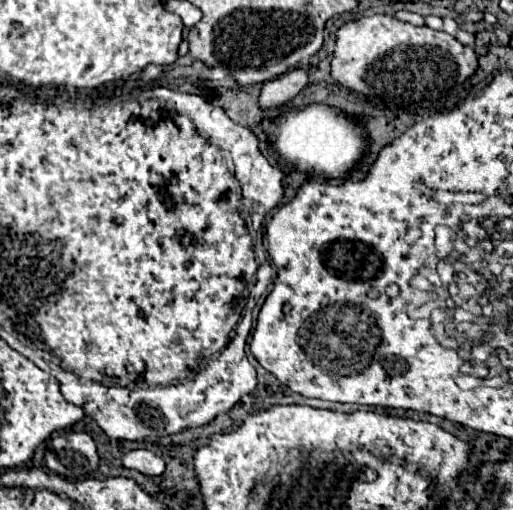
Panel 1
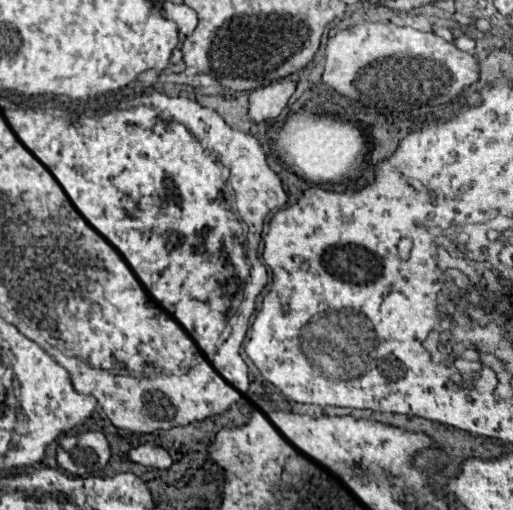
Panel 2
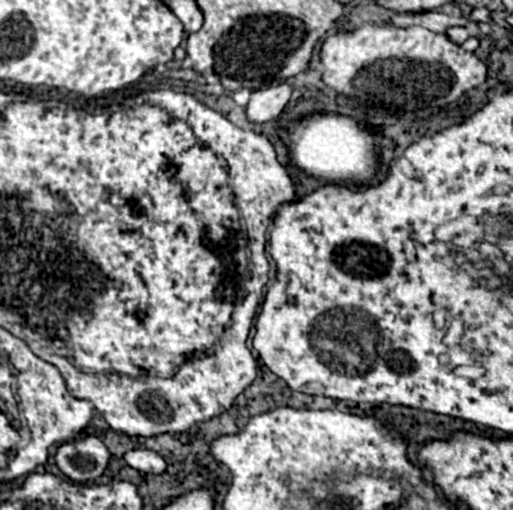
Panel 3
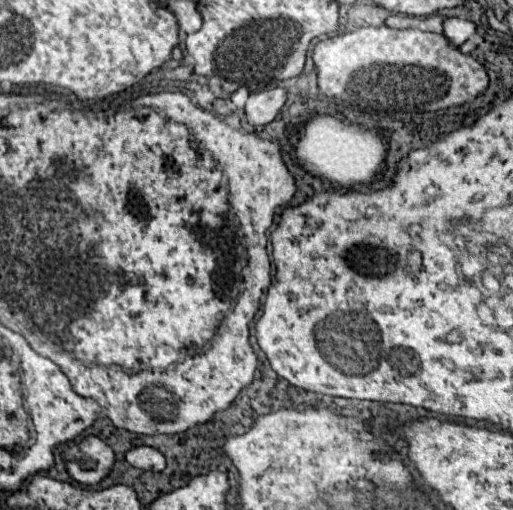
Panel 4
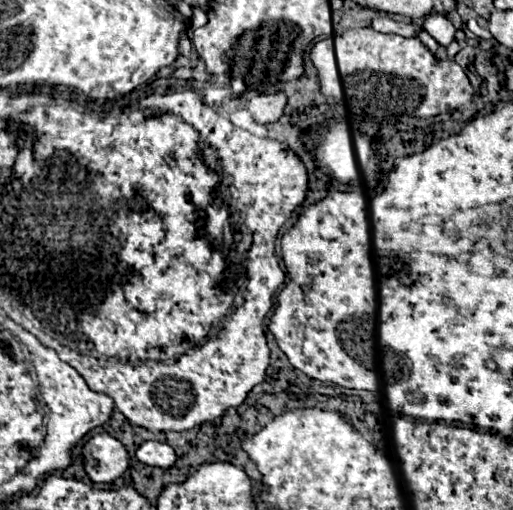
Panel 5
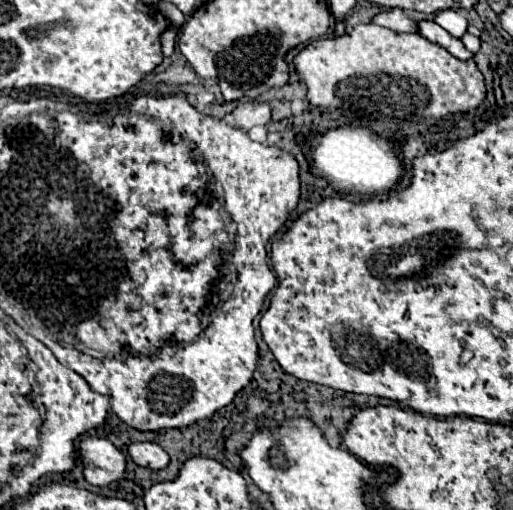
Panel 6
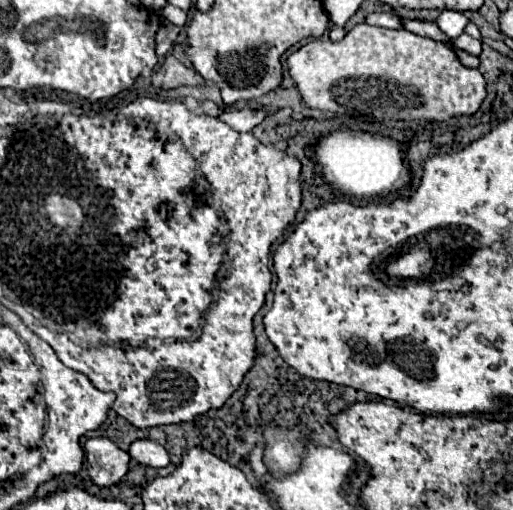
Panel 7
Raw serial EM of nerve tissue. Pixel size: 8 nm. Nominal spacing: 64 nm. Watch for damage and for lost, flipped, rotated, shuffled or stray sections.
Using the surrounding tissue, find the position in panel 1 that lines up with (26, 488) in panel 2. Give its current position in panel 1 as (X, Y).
(22, 492)

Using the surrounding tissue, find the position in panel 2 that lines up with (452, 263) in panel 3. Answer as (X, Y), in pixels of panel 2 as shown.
(447, 268)

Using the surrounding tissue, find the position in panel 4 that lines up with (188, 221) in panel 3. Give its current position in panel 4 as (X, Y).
(188, 221)

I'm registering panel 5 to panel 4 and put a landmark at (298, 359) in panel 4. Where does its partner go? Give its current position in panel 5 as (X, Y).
(312, 355)

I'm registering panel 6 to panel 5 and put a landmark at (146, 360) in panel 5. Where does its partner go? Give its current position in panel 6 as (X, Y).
(139, 362)

